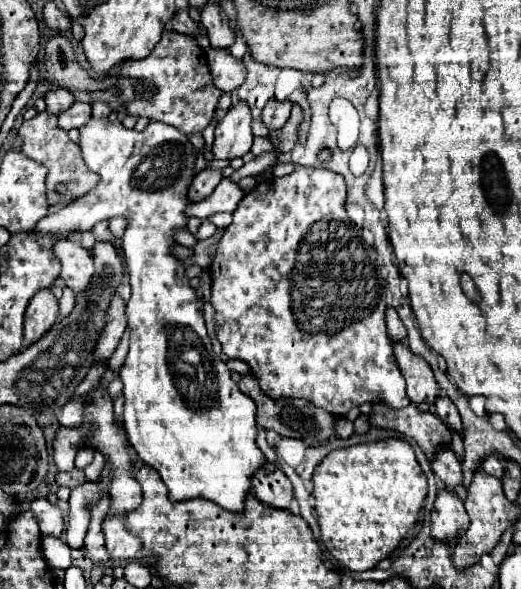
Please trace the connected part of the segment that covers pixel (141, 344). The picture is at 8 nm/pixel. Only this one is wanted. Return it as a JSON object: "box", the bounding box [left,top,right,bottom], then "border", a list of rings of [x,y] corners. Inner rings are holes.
{"box":[36,119,266,511],"border":[[[92,119],[86,127],[80,129],[80,147],[82,147],[82,157],[86,161],[86,165],[90,167],[90,171],[96,171],[100,175],[100,183],[98,187],[94,187],[94,191],[90,191],[90,195],[82,197],[78,203],[70,203],[66,207],[62,207],[58,213],[54,215],[46,215],[42,221],[36,223],[36,231],[38,235],[50,235],[50,237],[58,237],[58,235],[66,235],[66,237],[72,237],[72,235],[80,235],[80,233],[86,233],[90,231],[96,223],[100,221],[110,221],[114,217],[124,217],[126,219],[126,231],[122,235],[122,253],[124,253],[124,261],[126,261],[126,269],[128,269],[128,275],[130,275],[130,287],[132,287],[132,297],[130,301],[126,303],[126,319],[128,319],[128,329],[130,329],[130,351],[126,355],[126,361],[124,365],[120,367],[120,379],[124,383],[124,427],[126,427],[126,433],[128,433],[128,441],[132,443],[132,447],[136,449],[138,453],[138,459],[148,463],[150,467],[158,469],[162,481],[166,483],[168,487],[168,497],[170,501],[184,501],[184,499],[194,499],[194,497],[202,497],[202,499],[208,499],[208,501],[214,501],[218,503],[220,507],[228,509],[228,511],[242,511],[242,503],[244,503],[244,497],[248,495],[250,491],[250,475],[254,475],[254,471],[258,471],[258,467],[266,461],[264,459],[264,453],[256,447],[256,415],[254,415],[254,401],[244,395],[238,385],[234,383],[234,379],[230,377],[230,371],[224,369],[222,365],[216,365],[212,361],[222,361],[218,359],[214,353],[212,353],[212,343],[210,343],[210,335],[208,335],[208,329],[206,329],[206,323],[204,323],[204,309],[202,309],[202,299],[198,299],[196,295],[196,289],[190,287],[190,279],[186,275],[186,265],[174,257],[172,249],[176,247],[176,239],[174,235],[182,229],[188,229],[188,215],[186,215],[186,209],[192,205],[190,199],[188,199],[188,187],[194,179],[194,165],[196,165],[196,149],[194,145],[188,141],[188,137],[178,131],[176,127],[170,127],[166,123],[158,123],[158,121],[150,121],[150,125],[144,129],[144,131],[134,131],[134,129],[126,129],[120,121],[108,121],[108,119]],[[208,357],[208,377],[210,377],[210,391],[214,393],[214,399],[210,397],[210,405],[208,407],[192,407],[184,397],[182,393],[178,391],[176,387],[176,377],[174,373],[184,373],[188,367],[180,367],[180,359],[186,361],[188,365],[198,365],[202,363],[202,359]]]}

